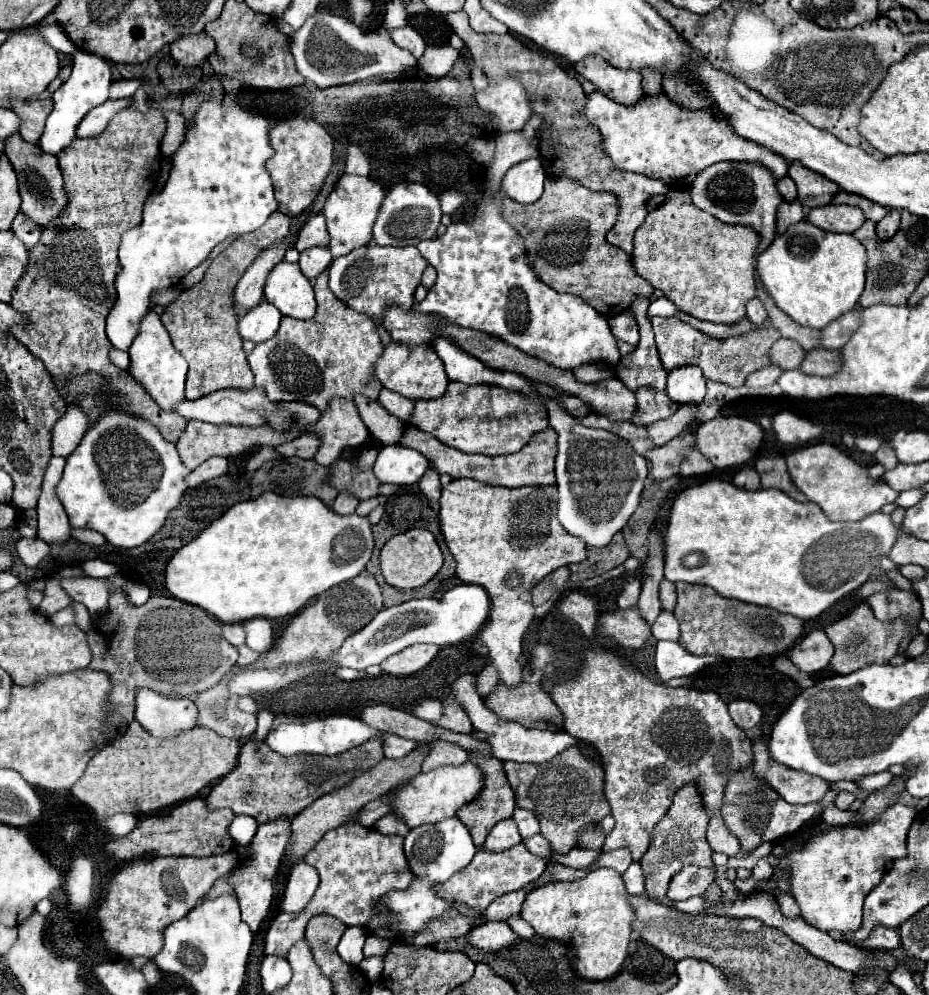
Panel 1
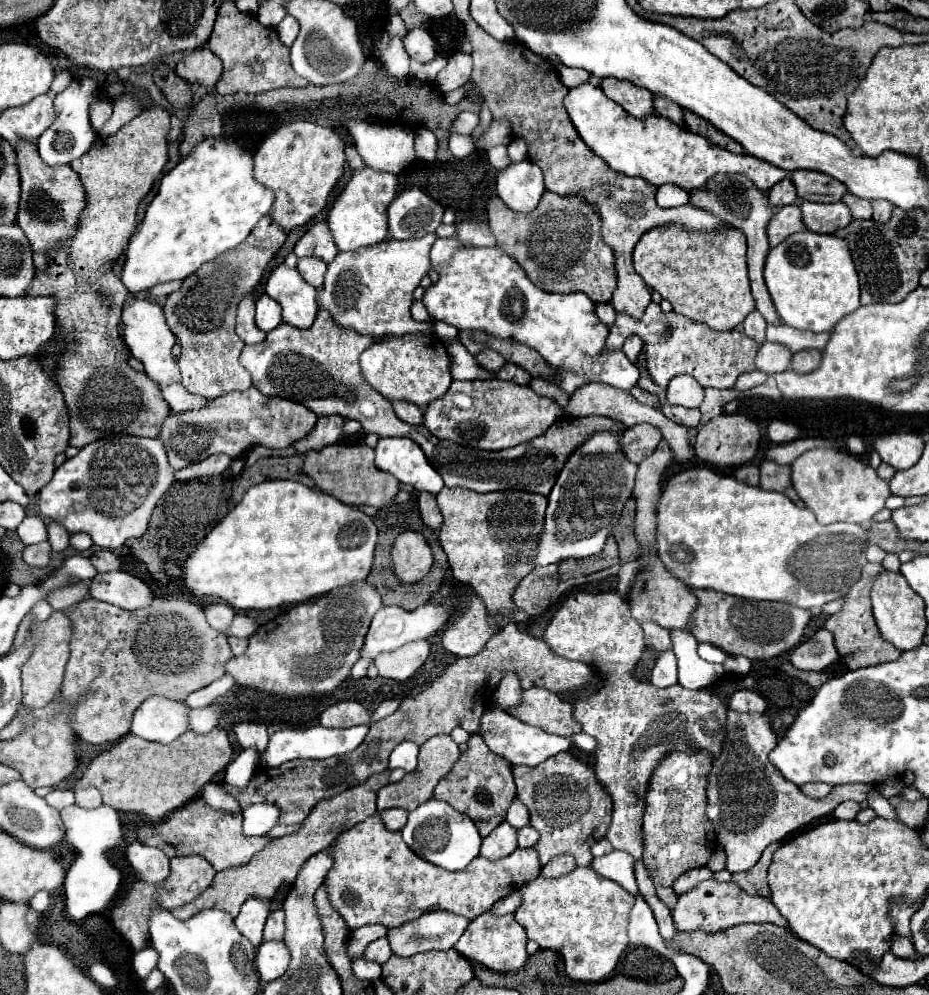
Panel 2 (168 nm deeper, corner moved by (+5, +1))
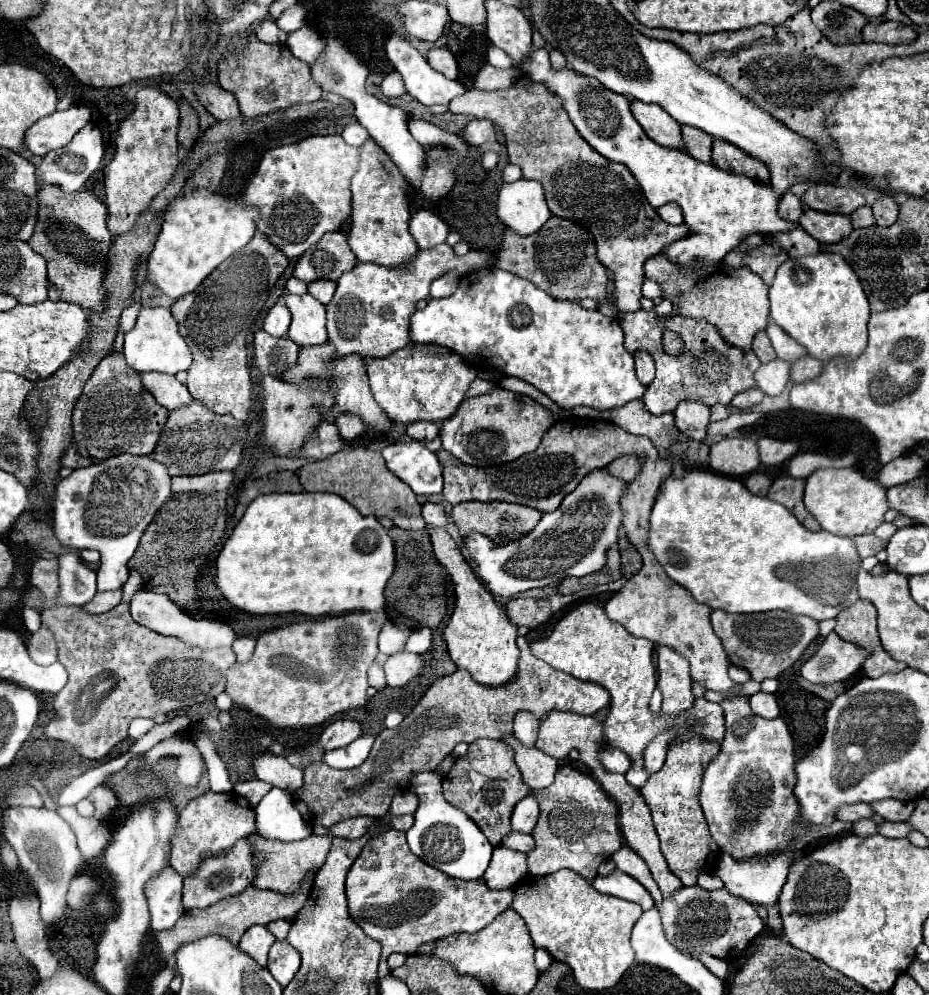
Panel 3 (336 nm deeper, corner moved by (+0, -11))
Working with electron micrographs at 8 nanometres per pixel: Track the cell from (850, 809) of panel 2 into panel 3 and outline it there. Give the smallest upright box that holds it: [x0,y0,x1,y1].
[852,819,878,837]

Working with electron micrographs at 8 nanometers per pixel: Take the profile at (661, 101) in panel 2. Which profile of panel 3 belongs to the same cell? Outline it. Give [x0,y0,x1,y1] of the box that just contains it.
[682,125,714,163]

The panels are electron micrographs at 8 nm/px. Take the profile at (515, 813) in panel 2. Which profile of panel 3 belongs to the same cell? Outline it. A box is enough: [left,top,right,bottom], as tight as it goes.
[512,795,540,833]

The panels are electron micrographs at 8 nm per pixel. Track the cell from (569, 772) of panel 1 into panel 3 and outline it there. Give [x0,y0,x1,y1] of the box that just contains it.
[528,765,622,883]

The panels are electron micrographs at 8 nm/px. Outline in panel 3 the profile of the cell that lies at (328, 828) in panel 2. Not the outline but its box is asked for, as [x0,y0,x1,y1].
[156,879,312,969]

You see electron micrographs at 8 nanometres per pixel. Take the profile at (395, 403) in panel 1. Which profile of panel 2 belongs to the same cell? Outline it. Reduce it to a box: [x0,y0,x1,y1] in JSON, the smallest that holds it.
[391,401,423,425]

